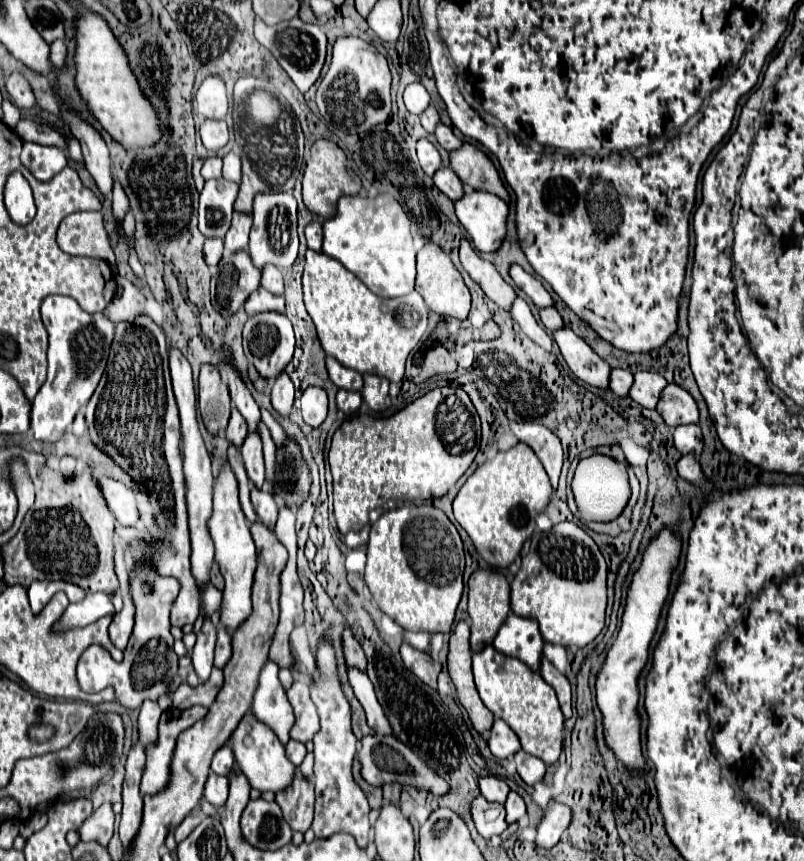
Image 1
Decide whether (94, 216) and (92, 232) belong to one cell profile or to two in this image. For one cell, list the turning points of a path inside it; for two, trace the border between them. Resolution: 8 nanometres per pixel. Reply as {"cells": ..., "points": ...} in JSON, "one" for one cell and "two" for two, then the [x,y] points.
{"cells":"one","points":[[94,224]]}

